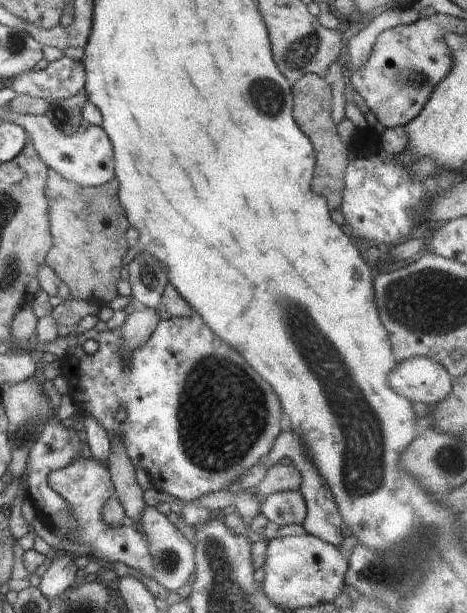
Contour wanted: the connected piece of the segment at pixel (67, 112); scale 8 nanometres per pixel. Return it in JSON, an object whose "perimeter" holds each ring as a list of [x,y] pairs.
{"perimeter":[[[85,89],[68,99],[50,99],[45,116],[63,132],[75,132],[81,124],[82,108],[88,101]]]}

